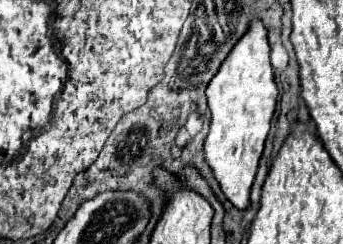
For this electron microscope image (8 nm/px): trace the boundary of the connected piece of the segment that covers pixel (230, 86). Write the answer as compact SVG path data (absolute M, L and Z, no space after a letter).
M251 21L249 31L239 39L207 87L211 127L203 145L205 163L209 165L223 195L239 211L245 211L249 207L249 191L269 133L275 101L277 85L273 67L269 63L267 29L261 21Z

